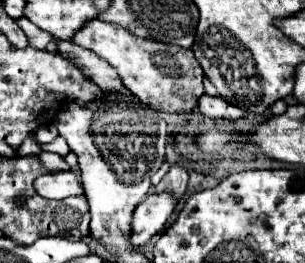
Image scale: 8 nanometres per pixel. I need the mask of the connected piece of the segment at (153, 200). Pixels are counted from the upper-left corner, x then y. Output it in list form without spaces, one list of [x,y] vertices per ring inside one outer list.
[[[169,192],[161,194],[149,194],[135,210],[133,214],[133,234],[131,242],[135,246],[147,244],[155,234],[161,234],[165,230],[167,220],[171,218],[173,210],[177,208],[177,198]]]

